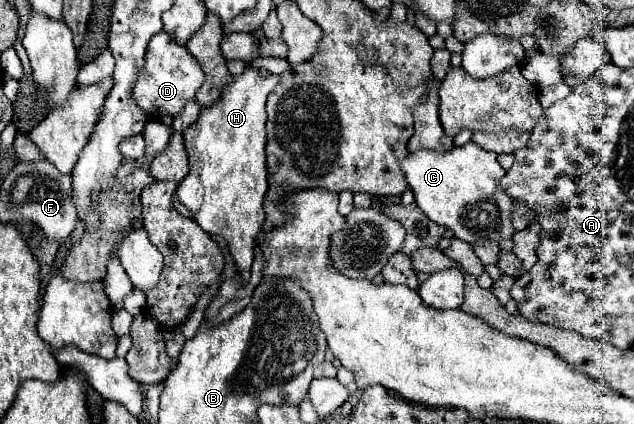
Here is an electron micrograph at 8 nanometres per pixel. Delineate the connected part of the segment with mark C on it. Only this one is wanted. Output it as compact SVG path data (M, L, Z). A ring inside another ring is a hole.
M469 142L455 146L449 152L413 152L401 162L401 166L421 212L429 220L449 228L455 238L469 244L477 244L479 240L491 240L497 244L501 238L513 238L513 200L501 188L505 170L497 162L495 152L483 150L475 142Z

